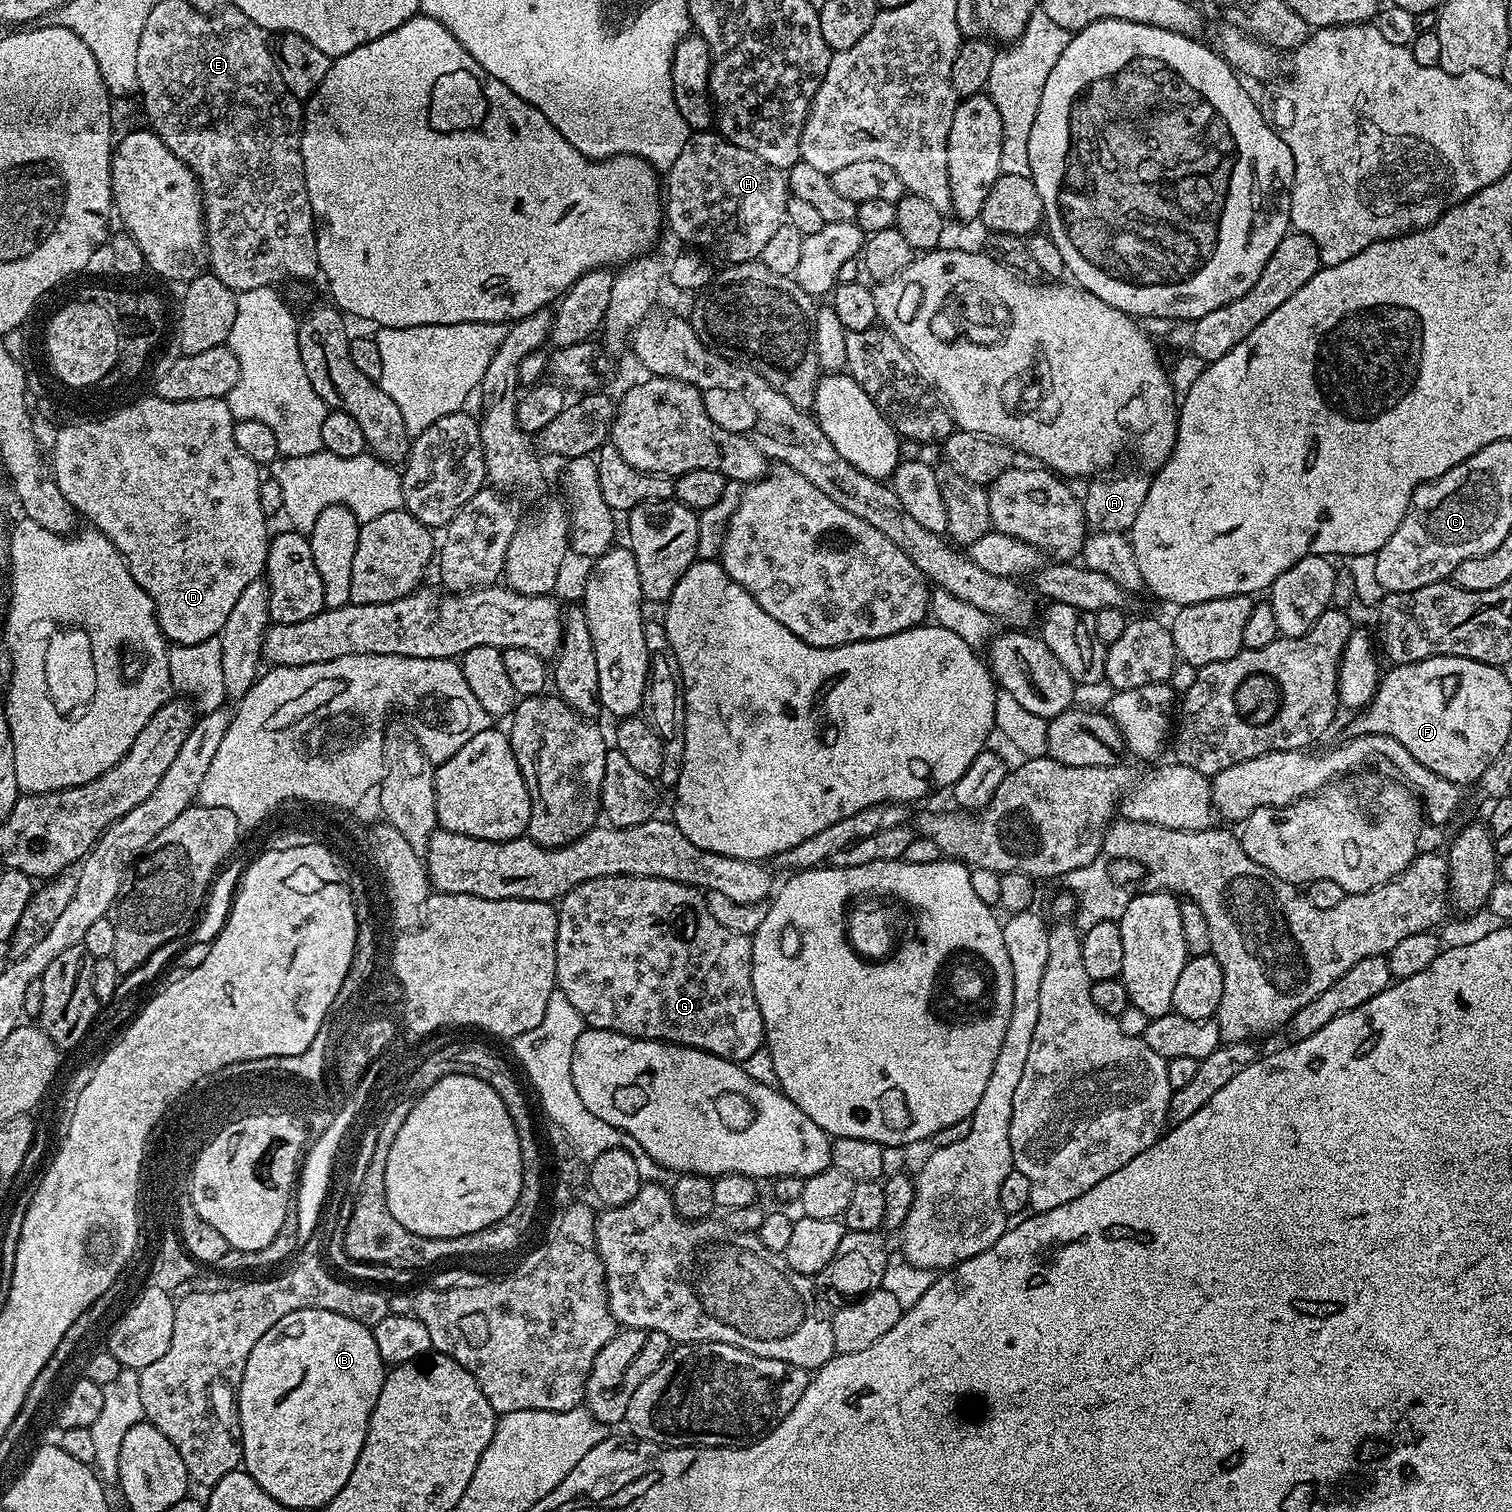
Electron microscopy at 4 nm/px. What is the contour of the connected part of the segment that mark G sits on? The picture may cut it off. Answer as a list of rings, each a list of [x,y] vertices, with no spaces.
[[[607,876],[606,878],[594,878],[582,882],[578,886],[574,886],[565,896],[561,896],[558,901],[558,934],[556,935],[556,982],[558,990],[562,994],[566,994],[566,998],[570,998],[574,1010],[578,1010],[578,1014],[584,1019],[585,1025],[589,1028],[601,1028],[602,1030],[610,1030],[617,1032],[623,1036],[633,1036],[636,1040],[663,1040],[666,1044],[679,1044],[681,1048],[697,1048],[703,1052],[714,1054],[718,1058],[726,1058],[743,1062],[746,1058],[750,1058],[750,1054],[754,1054],[754,1050],[765,1047],[764,1043],[764,1023],[762,1022],[762,1014],[758,1010],[758,998],[754,998],[754,982],[752,981],[752,941],[747,936],[738,934],[734,930],[726,930],[726,926],[722,926],[722,922],[717,922],[714,914],[708,912],[707,899],[697,889],[691,888],[688,884],[679,884],[678,882],[670,882],[662,878],[650,878],[649,876]]]

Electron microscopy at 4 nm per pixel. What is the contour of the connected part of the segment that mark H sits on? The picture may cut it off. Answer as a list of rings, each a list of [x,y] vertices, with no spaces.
[[[715,130],[707,132],[693,131],[689,135],[678,162],[667,169],[666,180],[666,224],[686,245],[697,244],[708,252],[717,252],[725,256],[728,264],[747,264],[755,261],[762,254],[762,246],[774,235],[778,226],[786,223],[788,215],[788,178],[785,169],[770,166],[758,154],[734,146],[726,137]]]

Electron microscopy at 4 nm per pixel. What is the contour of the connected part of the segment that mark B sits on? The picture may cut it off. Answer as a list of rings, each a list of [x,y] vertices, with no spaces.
[[[294,1310],[294,1314],[286,1314],[286,1318],[278,1318],[262,1338],[258,1338],[254,1350],[250,1350],[250,1358],[246,1358],[246,1370],[240,1383],[240,1429],[242,1430],[243,1471],[248,1472],[282,1506],[290,1506],[293,1510],[300,1508],[323,1509],[346,1486],[346,1478],[350,1478],[350,1470],[354,1470],[354,1462],[358,1462],[358,1454],[362,1454],[362,1446],[366,1442],[368,1423],[372,1417],[374,1406],[378,1402],[378,1394],[384,1385],[386,1365],[378,1354],[378,1346],[372,1337],[372,1330],[354,1322],[354,1318],[342,1318],[342,1314],[334,1314],[330,1310]]]

